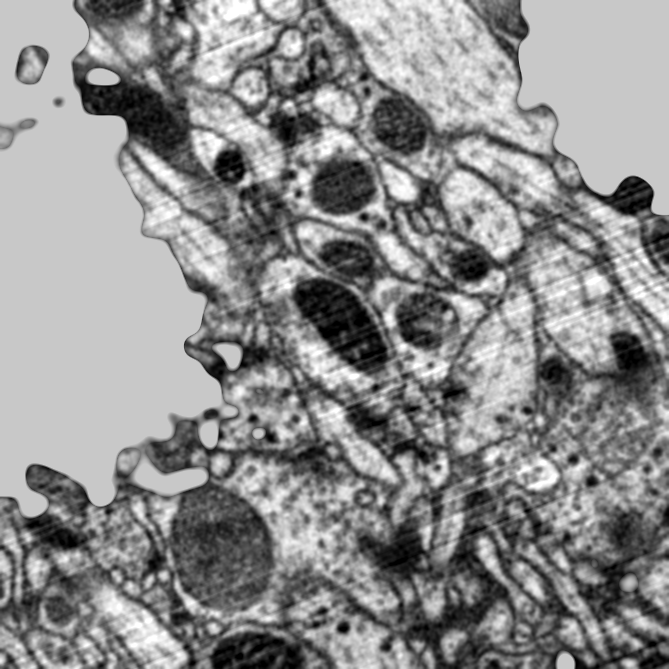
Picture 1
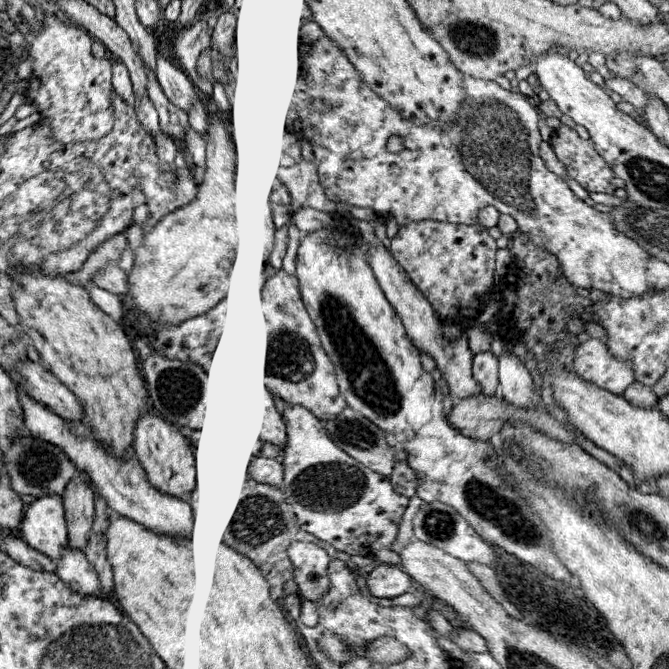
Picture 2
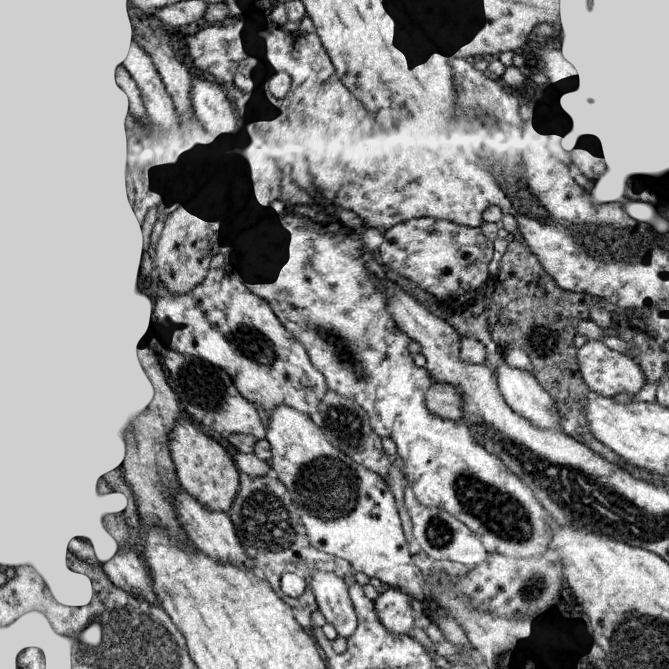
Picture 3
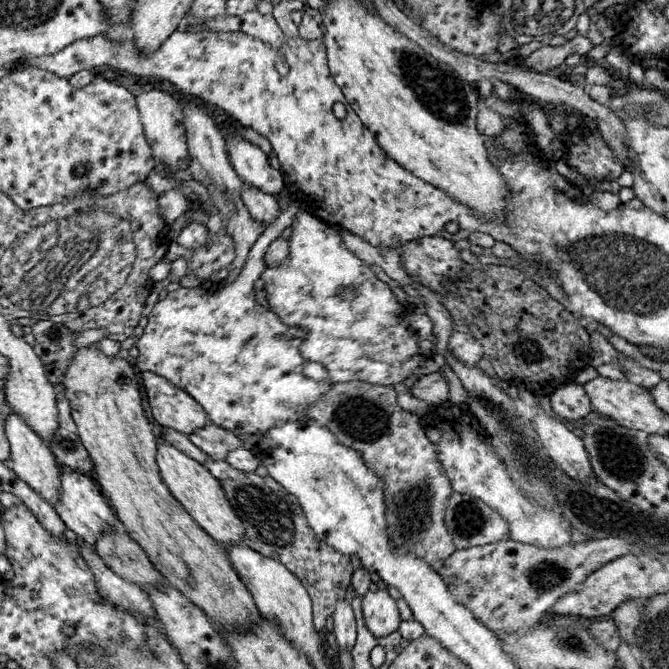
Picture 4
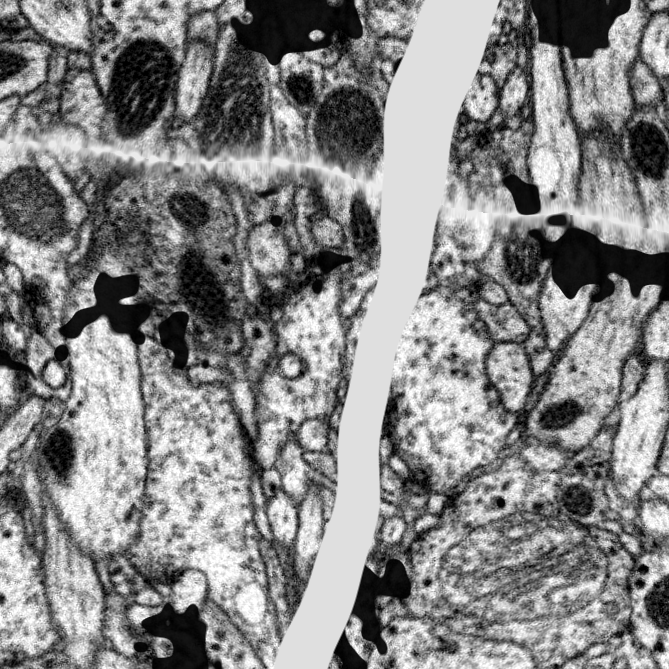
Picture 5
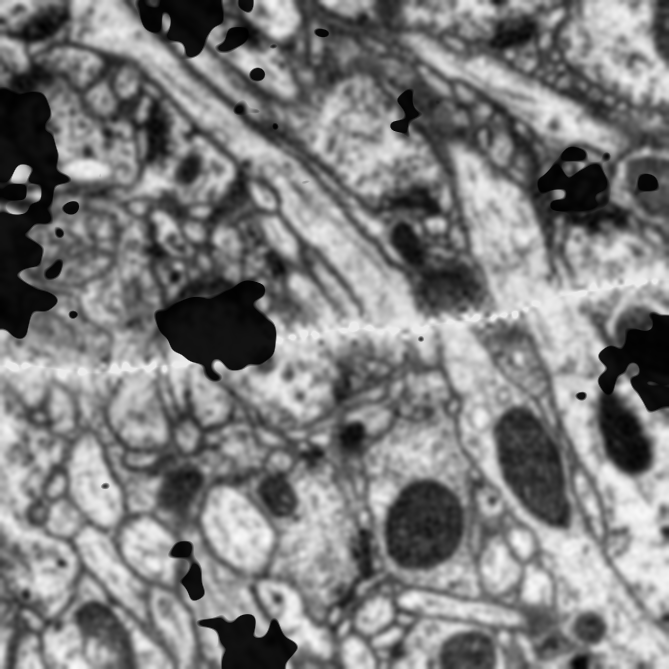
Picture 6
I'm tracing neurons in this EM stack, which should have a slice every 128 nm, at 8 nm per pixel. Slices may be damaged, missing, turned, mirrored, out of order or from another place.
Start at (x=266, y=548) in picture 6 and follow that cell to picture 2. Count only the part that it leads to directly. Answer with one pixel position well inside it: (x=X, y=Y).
(x=167, y=458)

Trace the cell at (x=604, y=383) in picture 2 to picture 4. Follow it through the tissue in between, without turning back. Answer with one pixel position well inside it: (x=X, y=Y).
(x=632, y=408)

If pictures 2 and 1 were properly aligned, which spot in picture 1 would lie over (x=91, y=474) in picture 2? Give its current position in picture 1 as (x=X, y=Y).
(x=554, y=180)

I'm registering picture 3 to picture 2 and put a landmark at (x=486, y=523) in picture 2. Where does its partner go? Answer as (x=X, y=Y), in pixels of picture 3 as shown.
(x=469, y=519)

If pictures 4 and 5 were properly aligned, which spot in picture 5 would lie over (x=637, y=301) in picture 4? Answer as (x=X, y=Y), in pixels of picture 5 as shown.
(x=44, y=186)

